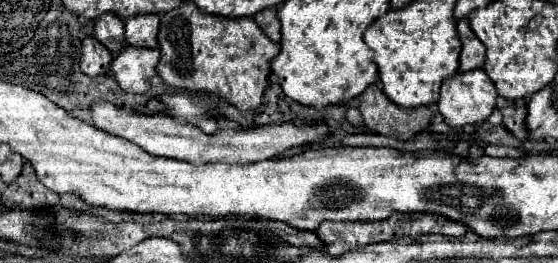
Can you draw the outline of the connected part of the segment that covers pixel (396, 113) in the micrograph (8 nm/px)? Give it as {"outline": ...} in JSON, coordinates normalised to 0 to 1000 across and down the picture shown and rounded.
{"outline":[[[663,319],[642,365],[642,388],[642,418],[659,494],[717,532],[735,532],[749,510],[749,494],[763,494],[767,456],[774,441],[763,403],[720,411],[706,395],[674,319]]]}

